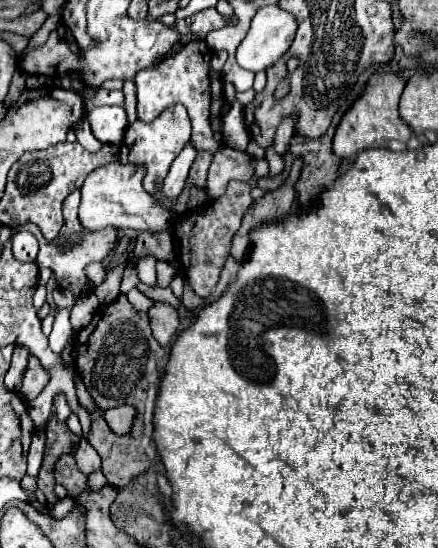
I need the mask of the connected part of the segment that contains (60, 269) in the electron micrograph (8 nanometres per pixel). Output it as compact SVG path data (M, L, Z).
M72 190L68 194L66 202L64 202L64 226L62 226L58 238L54 238L50 242L44 240L40 228L36 224L30 224L30 222L24 224L22 228L30 230L40 242L40 252L38 252L36 264L40 268L50 268L56 276L58 286L62 290L70 290L74 296L82 296L82 294L88 294L92 290L84 268L90 262L102 262L118 244L118 230L116 228L104 228L104 230L98 230L98 232L90 232L80 224L78 214L76 214L76 190Z

